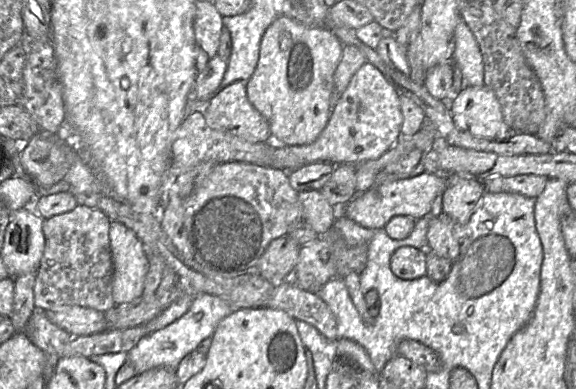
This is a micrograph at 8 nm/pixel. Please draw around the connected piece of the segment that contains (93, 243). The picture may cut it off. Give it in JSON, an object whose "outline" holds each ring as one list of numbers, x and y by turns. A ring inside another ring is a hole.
{"outline":[[79,205,71,211,43,220,45,248,36,272,34,307,45,311,59,311,73,306,106,312,115,306,112,299,113,262,109,244,111,220,100,210]]}

